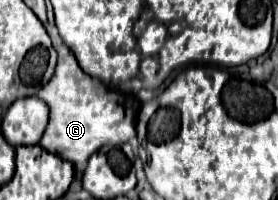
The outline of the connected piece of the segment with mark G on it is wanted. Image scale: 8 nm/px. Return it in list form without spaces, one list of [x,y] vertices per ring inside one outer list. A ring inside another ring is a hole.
[[[65,56],[57,60],[51,80],[37,94],[49,106],[49,126],[41,138],[41,146],[63,160],[69,160],[77,172],[87,166],[87,160],[93,152],[110,144],[120,146],[135,132],[135,118],[139,112],[139,98],[133,94],[121,94],[107,88],[101,80],[85,74],[75,56]]]

